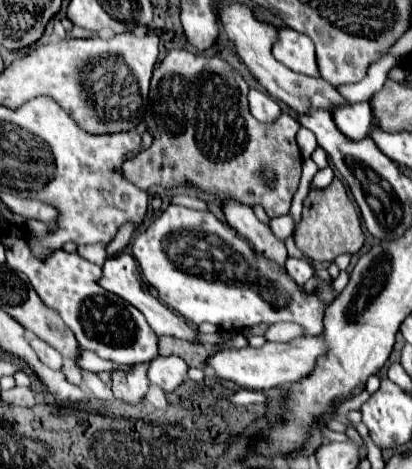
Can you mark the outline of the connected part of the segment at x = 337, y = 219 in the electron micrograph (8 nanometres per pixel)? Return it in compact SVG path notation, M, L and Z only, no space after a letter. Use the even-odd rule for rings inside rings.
M335 177L325 189L311 189L303 201L303 217L295 231L295 243L311 261L333 261L337 255L349 251L357 253L363 247L363 229L355 205L347 197L345 185Z

